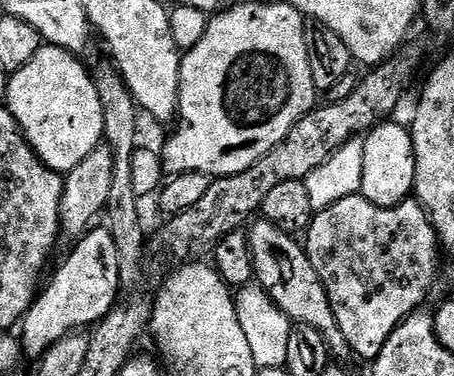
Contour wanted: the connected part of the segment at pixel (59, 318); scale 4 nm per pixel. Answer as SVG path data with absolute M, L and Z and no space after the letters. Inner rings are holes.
M97 227L87 231L75 242L78 244L67 259L66 265L55 275L50 288L47 291L45 288L36 300L36 310L32 315L34 331L42 335L46 345L59 343L66 335L93 328L101 323L119 302L122 269L118 238L110 227Z

